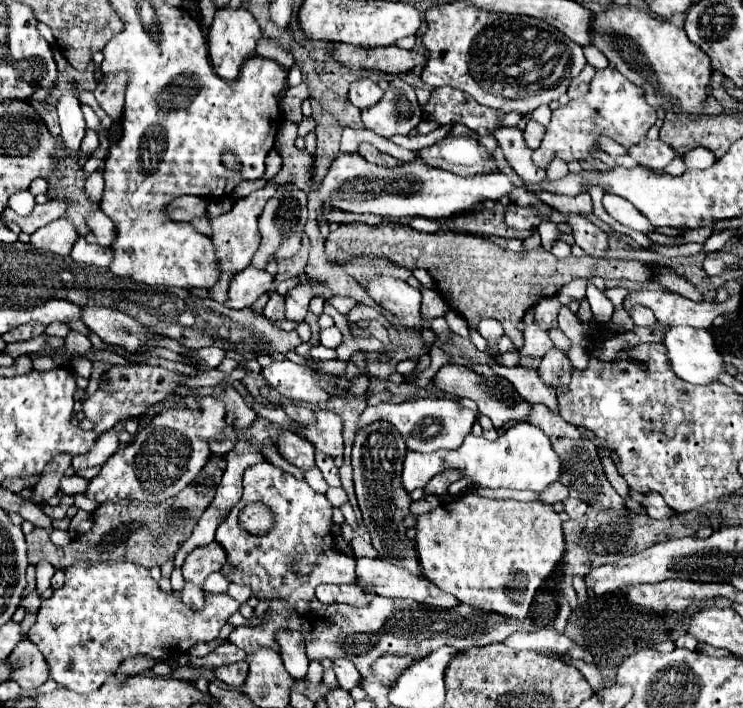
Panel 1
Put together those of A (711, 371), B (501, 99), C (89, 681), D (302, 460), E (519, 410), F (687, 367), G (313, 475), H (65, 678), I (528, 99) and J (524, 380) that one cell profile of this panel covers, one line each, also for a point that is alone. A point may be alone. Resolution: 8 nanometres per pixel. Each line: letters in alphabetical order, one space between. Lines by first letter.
A F
B I
C H
D
E
G
J

